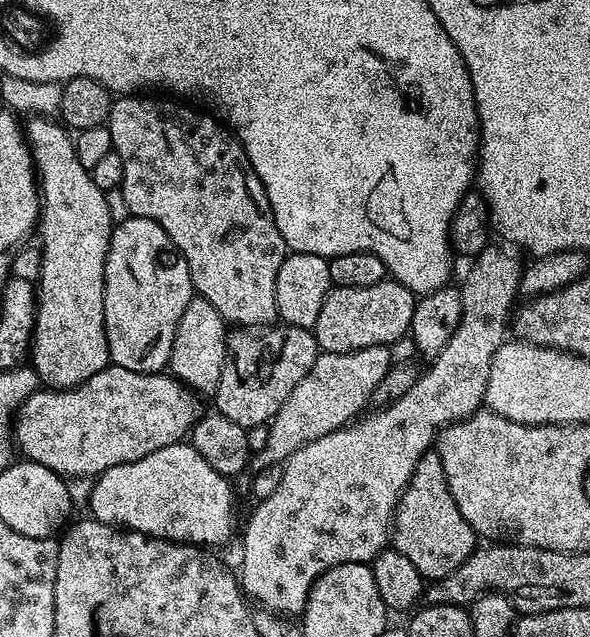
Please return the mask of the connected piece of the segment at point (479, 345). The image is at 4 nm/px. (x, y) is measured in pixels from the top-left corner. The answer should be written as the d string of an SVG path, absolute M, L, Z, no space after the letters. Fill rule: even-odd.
M490 244L482 254L468 263L469 271L465 279L459 282L459 324L453 330L451 340L447 340L447 348L443 348L443 352L439 352L439 356L428 363L429 371L426 374L424 371L417 383L403 392L403 396L399 396L399 400L388 403L384 408L377 408L374 414L366 413L327 436L319 436L319 440L311 440L311 444L299 448L285 459L281 466L283 480L279 480L279 488L275 488L271 496L256 503L257 507L245 526L239 581L242 591L254 603L257 601L270 614L300 616L312 585L321 573L333 565L348 562L372 563L386 549L391 538L397 501L401 499L402 492L415 472L415 464L419 464L424 454L430 453L437 435L445 427L453 422L462 422L482 409L491 360L507 340L511 311L519 298L523 262L516 256L512 249L504 245Z

